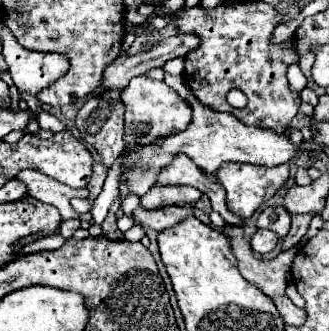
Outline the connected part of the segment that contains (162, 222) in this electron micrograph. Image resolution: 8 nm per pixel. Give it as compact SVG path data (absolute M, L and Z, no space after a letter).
M170 206L170 208L164 208L164 210L136 208L136 212L134 212L134 220L138 224L148 226L148 228L152 228L156 232L162 232L162 230L166 230L170 226L176 226L182 220L186 220L188 216L196 216L198 220L202 220L204 224L214 228L214 224L210 224L210 218L208 218L206 212L202 212L198 208L190 208L190 206Z

